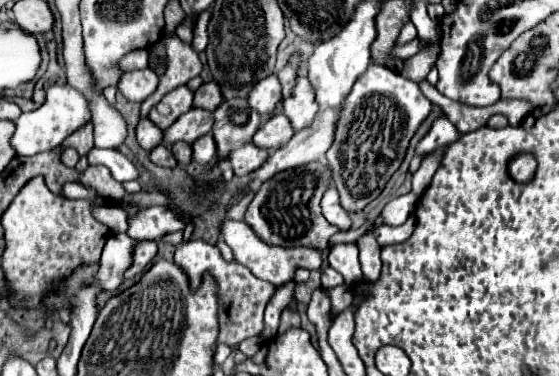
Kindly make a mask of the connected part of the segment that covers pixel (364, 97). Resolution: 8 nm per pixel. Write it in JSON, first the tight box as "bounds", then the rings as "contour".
{"bounds":[326,58,430,212],"contour":[[[402,58],[386,66],[370,64],[338,112],[334,144],[326,152],[326,158],[336,190],[340,192],[340,204],[348,212],[362,210],[384,190],[390,176],[400,168],[412,136],[430,116],[430,100],[420,94],[414,82],[396,72],[402,70],[402,64]]]}

